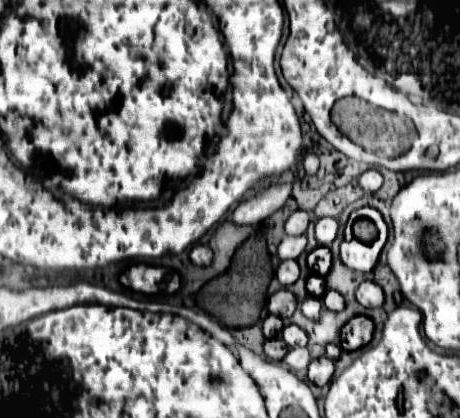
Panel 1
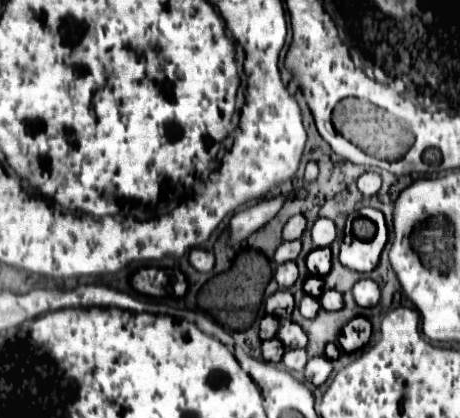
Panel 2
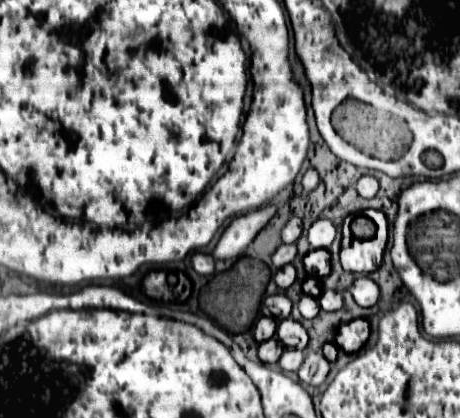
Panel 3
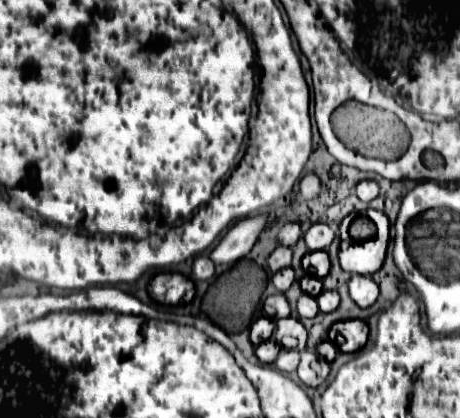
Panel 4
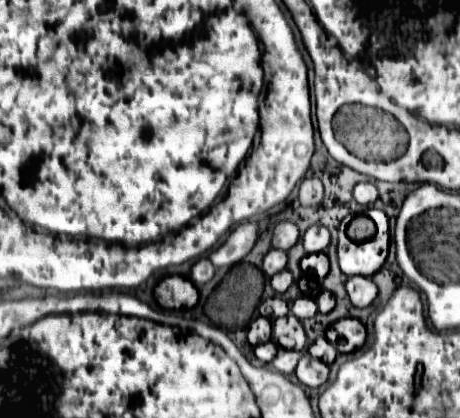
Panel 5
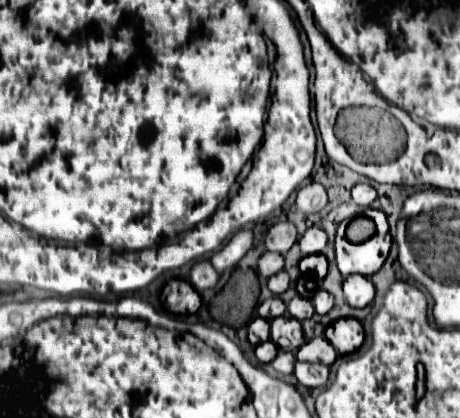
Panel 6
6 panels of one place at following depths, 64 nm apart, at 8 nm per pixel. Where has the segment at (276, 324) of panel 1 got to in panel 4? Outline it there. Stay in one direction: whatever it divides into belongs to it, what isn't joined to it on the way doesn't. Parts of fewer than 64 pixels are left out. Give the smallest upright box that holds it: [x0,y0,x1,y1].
[250,316,274,346]

